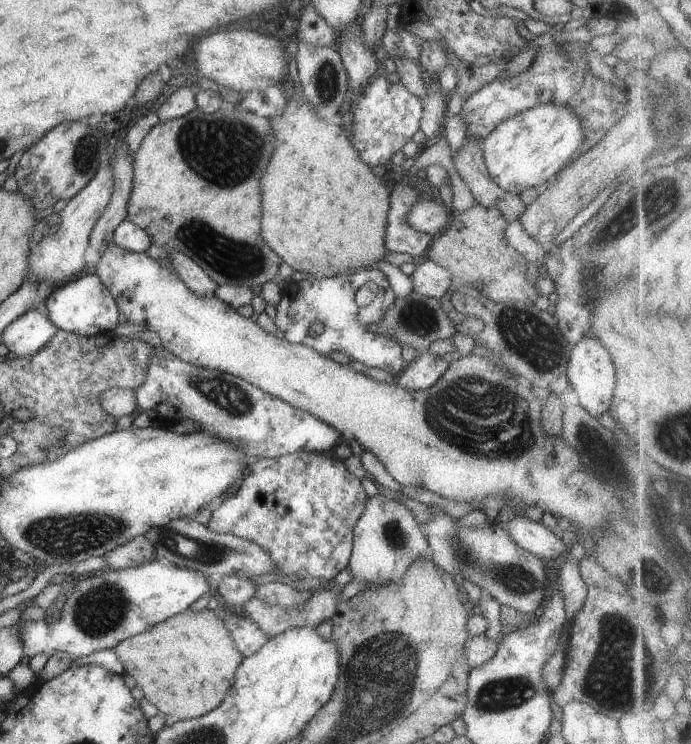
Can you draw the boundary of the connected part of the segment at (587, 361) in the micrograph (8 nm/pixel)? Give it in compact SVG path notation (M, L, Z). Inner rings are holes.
M593 336L581 339L572 346L565 374L569 381L569 390L573 390L580 399L580 405L588 414L599 418L612 407L613 393L616 387L615 367L608 350Z

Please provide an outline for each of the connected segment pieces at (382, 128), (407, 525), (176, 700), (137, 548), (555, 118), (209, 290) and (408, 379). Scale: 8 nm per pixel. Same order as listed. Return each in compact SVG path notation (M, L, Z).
M372 76L352 104L353 125L349 133L350 140L360 158L371 167L390 162L392 156L418 132L424 113L418 96L399 82L392 84L384 77Z
M382 494L372 496L372 498L368 498L368 502L364 502L364 512L362 512L360 520L356 522L353 531L353 550L347 567L354 578L364 580L364 582L372 582L374 587L369 587L372 589L380 586L388 586L388 584L400 580L416 558L427 557L430 557L430 549L426 533L416 518L414 518L408 506L402 504L402 502L386 498Z
M208 608L200 612L187 609L172 616L148 630L126 638L114 646L118 660L122 662L125 674L136 680L136 687L144 692L144 697L158 712L166 716L175 716L178 721L198 718L212 712L221 705L227 692L234 684L236 670L242 663L243 655L236 649L230 638L226 624Z
M136 536L130 542L116 546L104 554L106 567L109 569L133 568L157 560L156 550L146 537Z
M536 104L521 114L498 124L483 142L483 152L487 169L497 184L506 191L520 194L524 190L535 187L541 189L558 175L569 163L584 142L584 122L569 105Z
M172 251L173 265L177 270L177 276L182 279L184 284L200 294L200 296L213 296L216 293L218 285L202 270L189 256Z
M426 353L405 364L403 372L396 377L396 385L407 390L425 390L440 380L448 366L444 357Z

